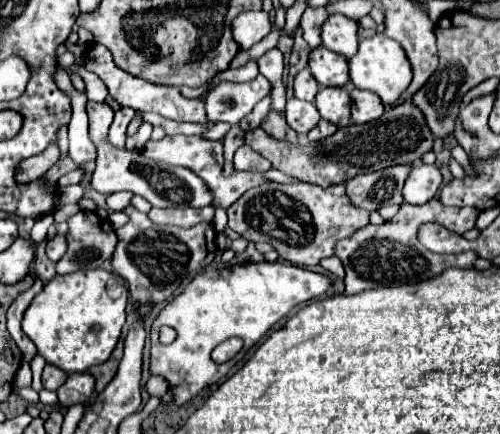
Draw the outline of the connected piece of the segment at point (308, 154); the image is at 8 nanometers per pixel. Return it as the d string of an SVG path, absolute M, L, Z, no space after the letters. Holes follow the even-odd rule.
M404 101L384 111L384 115L378 121L366 125L340 127L334 133L334 137L328 137L326 141L310 143L304 139L300 145L290 145L272 139L270 135L266 135L262 127L258 127L246 133L246 145L250 145L254 151L266 157L274 169L306 183L330 187L336 183L344 183L358 173L378 171L394 163L410 163L420 159L426 151L432 149L434 135L430 133L430 129L426 129L426 121L422 121L422 113L418 113L418 109L410 105L410 101ZM338 167L340 167L340 177L338 177Z

